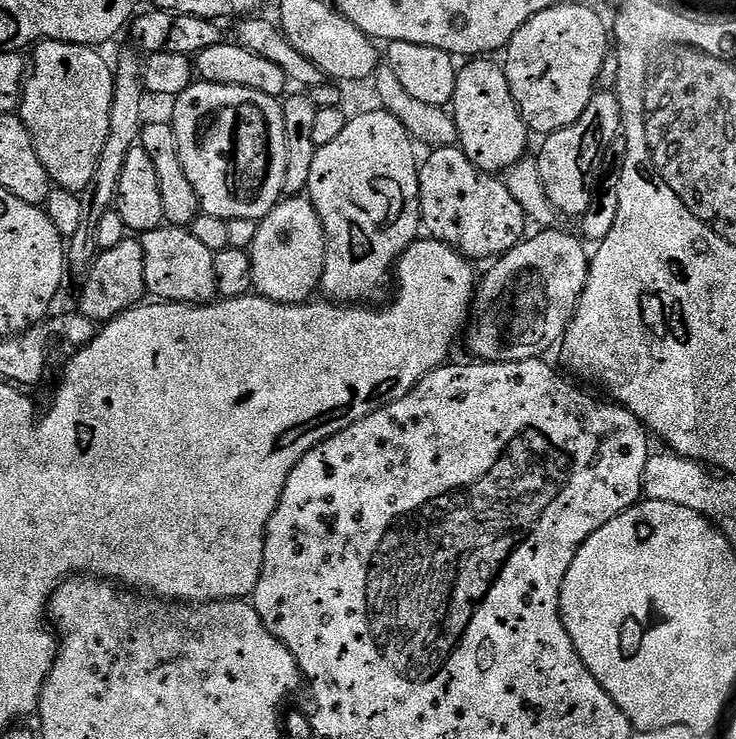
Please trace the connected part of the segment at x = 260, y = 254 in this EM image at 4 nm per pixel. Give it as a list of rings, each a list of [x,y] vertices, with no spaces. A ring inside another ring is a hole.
[[[303,195],[290,196],[281,199],[276,207],[264,215],[258,223],[258,234],[254,238],[250,255],[254,266],[254,282],[252,283],[255,295],[264,296],[276,304],[306,304],[320,288],[320,279],[324,273],[324,263],[328,253],[328,243],[324,237],[324,227],[314,210],[312,201]]]

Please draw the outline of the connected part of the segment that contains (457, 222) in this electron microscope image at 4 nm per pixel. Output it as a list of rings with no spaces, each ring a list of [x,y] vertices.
[[[458,146],[433,148],[427,154],[419,165],[420,219],[431,239],[450,246],[469,262],[499,258],[525,239],[524,211],[503,179],[476,168]]]

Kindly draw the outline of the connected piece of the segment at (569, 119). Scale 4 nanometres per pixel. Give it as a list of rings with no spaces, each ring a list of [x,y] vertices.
[[[561,2],[550,10],[542,10],[542,14],[534,14],[534,18],[530,18],[508,44],[508,57],[502,60],[502,67],[520,117],[533,133],[551,134],[578,122],[596,95],[602,62],[610,55],[610,28],[607,23],[604,25],[603,18],[596,11],[595,7],[587,8],[579,2]]]

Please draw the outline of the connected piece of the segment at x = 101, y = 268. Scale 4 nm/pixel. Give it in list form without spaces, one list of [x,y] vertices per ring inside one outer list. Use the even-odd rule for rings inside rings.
[[[126,238],[118,242],[118,246],[103,249],[83,280],[79,315],[97,322],[107,322],[136,307],[146,296],[146,258],[142,254],[139,239]]]

